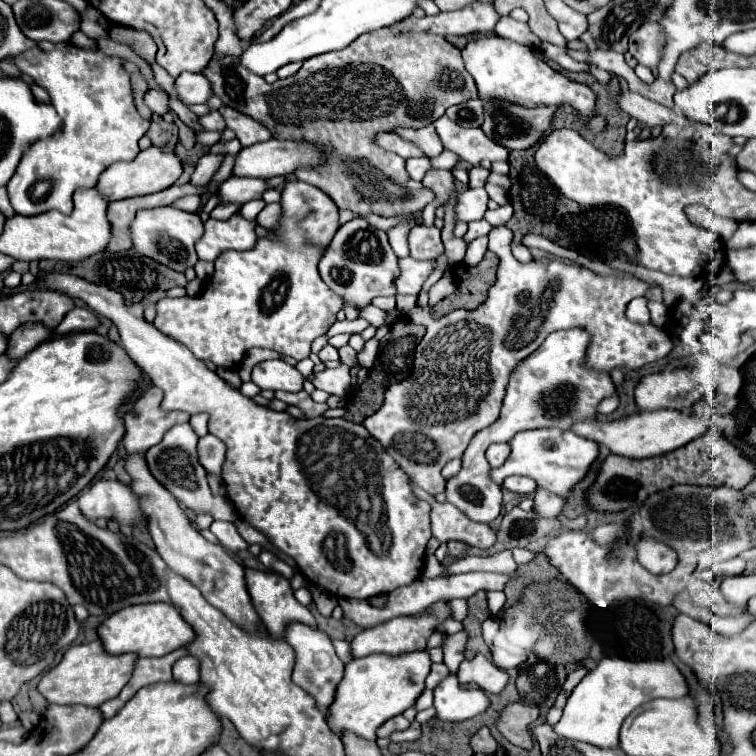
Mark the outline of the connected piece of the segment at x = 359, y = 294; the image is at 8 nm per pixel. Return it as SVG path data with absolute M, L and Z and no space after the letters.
M355 217L341 225L335 233L333 241L329 243L329 257L325 249L319 261L319 275L329 285L329 289L341 293L347 301L347 319L357 319L357 309L369 305L373 297L397 295L395 279L399 277L399 265L397 255L387 241L387 233L369 225L365 219Z

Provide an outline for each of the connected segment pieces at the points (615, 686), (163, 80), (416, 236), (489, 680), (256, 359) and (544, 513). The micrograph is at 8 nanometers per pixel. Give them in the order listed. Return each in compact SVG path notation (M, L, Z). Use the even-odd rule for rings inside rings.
M603 657L593 671L589 671L567 699L561 721L555 731L567 739L585 741L597 747L619 745L619 729L625 717L653 697L685 697L689 693L687 679L669 657L629 661L621 657Z
M149 63L149 65L151 65L151 69L153 69L153 75L155 75L157 85L159 85L163 91L167 91L171 97L179 99L179 95L177 95L177 91L175 91L175 79L173 79L159 63Z
M417 225L409 233L409 249L415 259L437 259L443 253L441 231L437 227Z
M479 655L471 661L463 661L457 669L459 683L477 683L485 693L499 693L509 681L509 675L491 663L487 657Z
M253 348L249 350L238 372L241 380L243 382L250 381L253 367L260 362L279 358L280 355L276 351L270 349Z
M537 487L535 489L535 513L541 517L557 517L563 509L565 499L557 493L551 493L547 489Z

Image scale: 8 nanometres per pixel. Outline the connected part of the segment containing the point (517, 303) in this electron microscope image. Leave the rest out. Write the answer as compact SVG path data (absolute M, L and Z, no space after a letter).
M495 227L489 233L489 251L493 251L499 257L499 269L497 269L497 281L489 289L489 297L483 305L479 305L473 311L455 309L441 319L435 319L431 315L431 305L423 307L417 305L407 313L407 319L411 319L411 323L421 323L427 329L423 341L415 349L413 375L403 383L391 385L385 391L383 407L363 421L371 437L375 437L387 449L387 453L395 457L395 461L411 477L411 481L433 497L445 491L445 481L441 477L441 469L445 467L445 463L461 457L471 437L477 431L497 421L501 401L505 397L505 387L513 369L521 359L537 351L537 347L545 341L549 333L573 327L585 329L591 335L591 345L587 349L585 365L601 373L611 373L613 369L625 369L629 373L665 357L673 349L673 341L667 335L667 331L663 331L653 323L641 325L625 317L627 303L633 297L645 295L651 289L649 283L643 283L633 275L627 275L623 279L603 277L585 267L575 267L549 257L535 259L531 263L519 263L515 257L509 257L507 253L507 227Z

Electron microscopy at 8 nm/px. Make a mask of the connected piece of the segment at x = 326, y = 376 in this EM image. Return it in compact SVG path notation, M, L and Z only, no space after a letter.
M341 363L341 365L335 367L335 369L325 369L325 371L321 371L321 373L315 375L313 385L315 385L317 389L327 391L329 395L345 397L345 395L349 393L349 387L351 387L349 367Z

